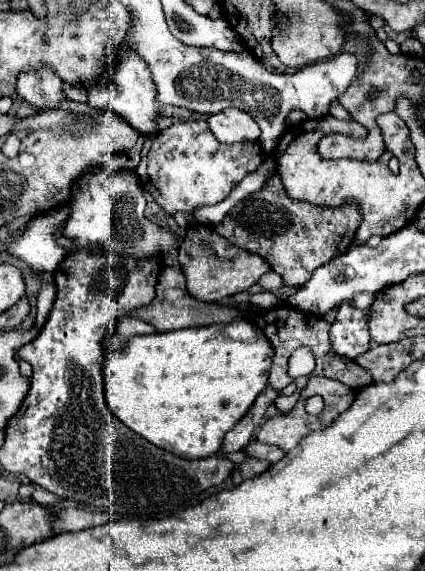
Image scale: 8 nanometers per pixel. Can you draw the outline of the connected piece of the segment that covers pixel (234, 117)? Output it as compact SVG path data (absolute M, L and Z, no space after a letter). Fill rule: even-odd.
M229 107L221 113L215 113L207 119L213 135L223 143L239 143L239 141L257 141L259 125L255 119L235 107Z

